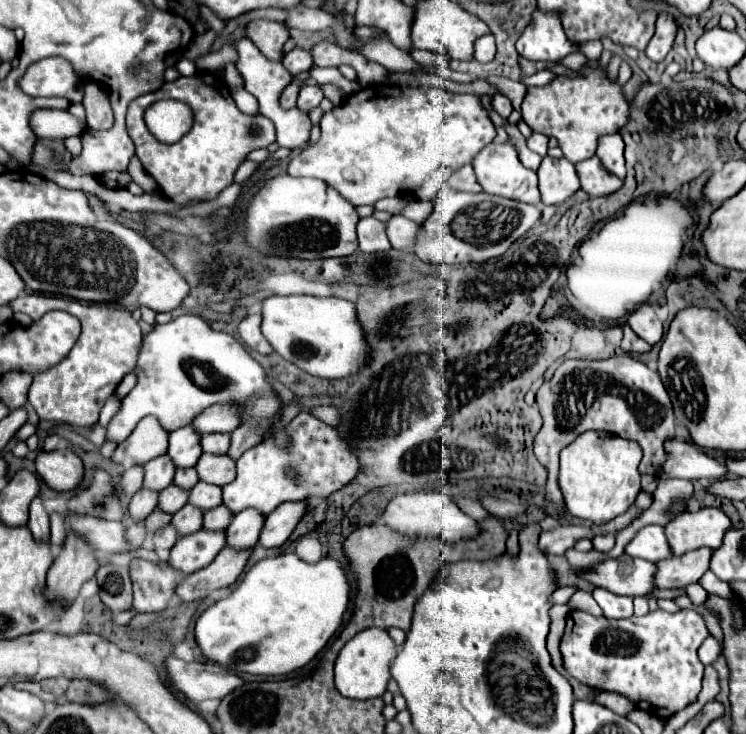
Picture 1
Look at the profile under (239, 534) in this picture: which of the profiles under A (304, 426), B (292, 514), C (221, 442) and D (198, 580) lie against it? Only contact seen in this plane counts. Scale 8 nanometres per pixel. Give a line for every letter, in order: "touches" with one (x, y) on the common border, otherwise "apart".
A: touches (253, 509)
B: touches (260, 530)
C: apart
D: touches (238, 549)

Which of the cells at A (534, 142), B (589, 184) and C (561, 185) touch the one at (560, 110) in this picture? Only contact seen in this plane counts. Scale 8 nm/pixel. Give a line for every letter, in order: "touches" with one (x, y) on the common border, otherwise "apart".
A: touches (542, 133)
B: touches (585, 159)
C: touches (569, 160)

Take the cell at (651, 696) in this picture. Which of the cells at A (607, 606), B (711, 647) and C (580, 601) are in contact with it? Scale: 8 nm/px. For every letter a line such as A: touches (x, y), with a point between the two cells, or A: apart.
A: touches (616, 619)
B: touches (697, 651)
C: touches (586, 613)

